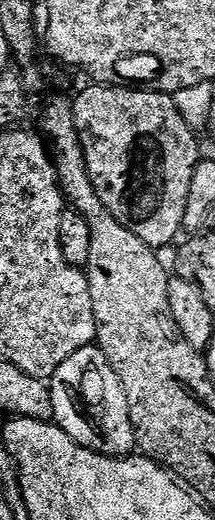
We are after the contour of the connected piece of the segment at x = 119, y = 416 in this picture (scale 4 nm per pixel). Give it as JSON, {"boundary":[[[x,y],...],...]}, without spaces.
{"boundary":[[[84,346],[75,352],[75,356],[67,356],[52,376],[49,395],[53,422],[67,432],[71,440],[97,454],[106,454],[108,458],[124,458],[134,453],[137,441],[127,408],[127,396],[100,346]]]}

